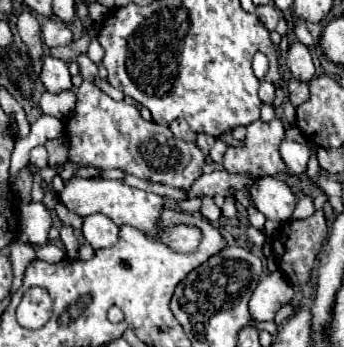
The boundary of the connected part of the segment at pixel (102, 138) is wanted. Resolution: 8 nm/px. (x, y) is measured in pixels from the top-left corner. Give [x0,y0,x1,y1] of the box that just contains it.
[67,54,203,191]

